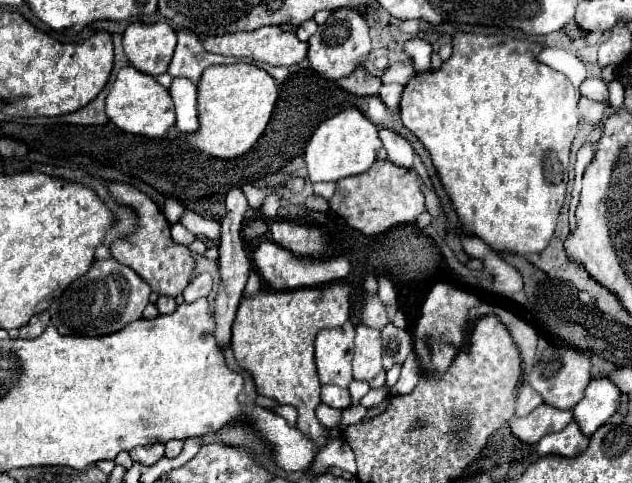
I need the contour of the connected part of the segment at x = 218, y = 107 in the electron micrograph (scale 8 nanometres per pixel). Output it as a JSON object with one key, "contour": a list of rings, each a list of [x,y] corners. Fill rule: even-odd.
{"contour":[[[236,62],[230,66],[210,66],[198,82],[198,132],[178,136],[180,144],[210,158],[234,160],[246,154],[264,132],[278,98],[276,80],[254,64]]]}

